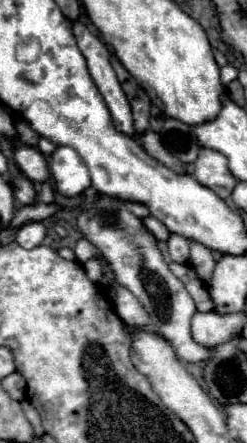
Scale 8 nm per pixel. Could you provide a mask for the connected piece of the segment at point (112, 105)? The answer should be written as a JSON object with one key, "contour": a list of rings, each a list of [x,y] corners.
{"contour":[[[81,20],[73,22],[73,34],[75,34],[79,50],[87,58],[89,74],[91,74],[93,82],[97,84],[103,100],[107,102],[107,108],[113,116],[113,126],[123,134],[135,134],[133,118],[131,118],[131,106],[129,106],[125,92],[121,90],[121,84],[119,84],[115,70],[109,62],[111,52],[101,42],[101,38],[95,36],[89,30],[89,26],[83,24]]]}

